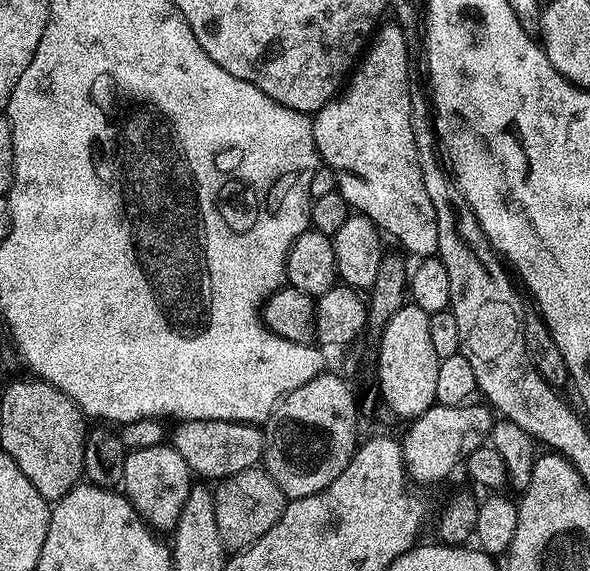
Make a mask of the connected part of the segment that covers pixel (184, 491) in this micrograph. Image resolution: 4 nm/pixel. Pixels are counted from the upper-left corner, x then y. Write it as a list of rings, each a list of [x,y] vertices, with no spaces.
[[[167,443],[150,446],[150,450],[134,450],[124,457],[123,495],[127,496],[149,528],[157,533],[171,533],[175,529],[192,487],[192,471],[186,466],[182,454],[175,452]]]

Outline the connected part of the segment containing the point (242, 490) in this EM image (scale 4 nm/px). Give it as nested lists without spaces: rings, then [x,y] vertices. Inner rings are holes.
[[[263,467],[247,468],[226,477],[215,485],[214,514],[218,518],[218,534],[222,534],[225,549],[243,550],[250,547],[282,514],[286,503],[284,491],[274,483]]]

